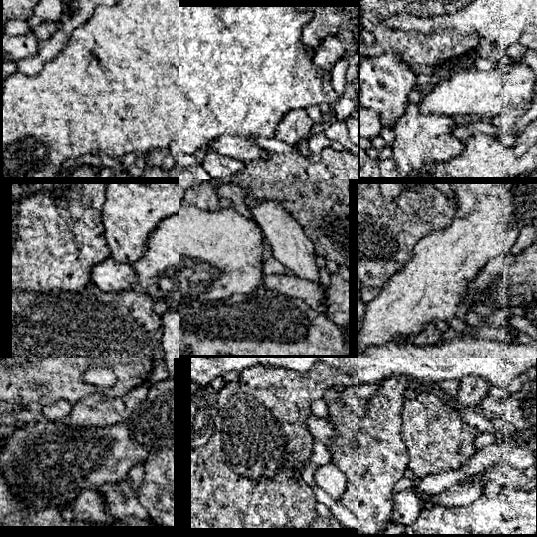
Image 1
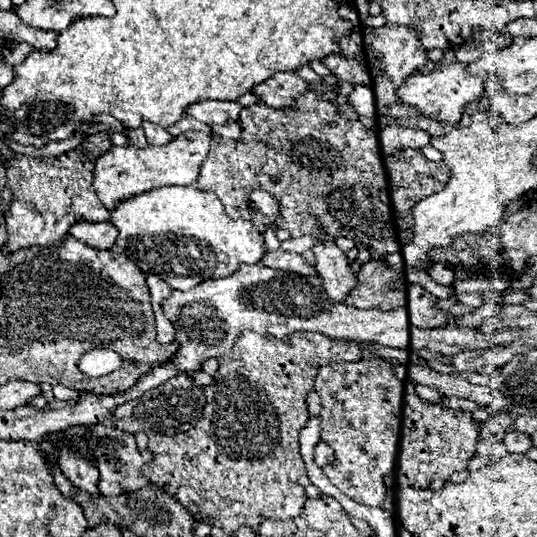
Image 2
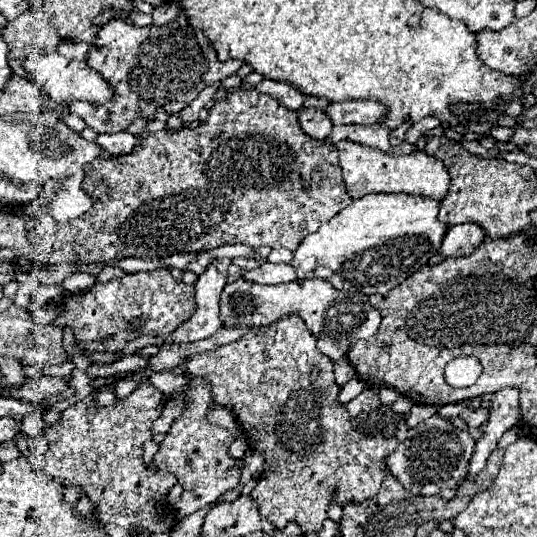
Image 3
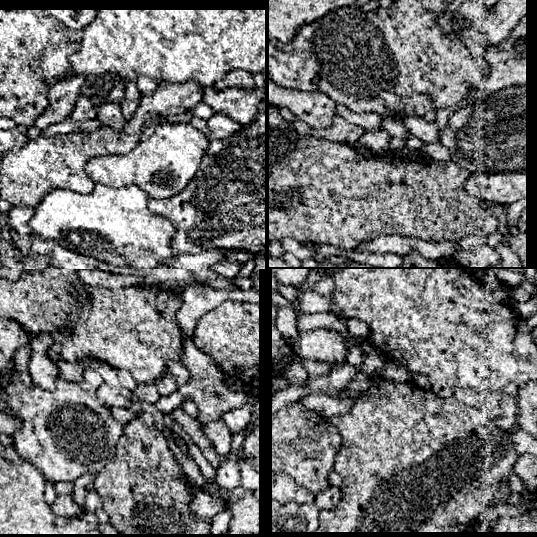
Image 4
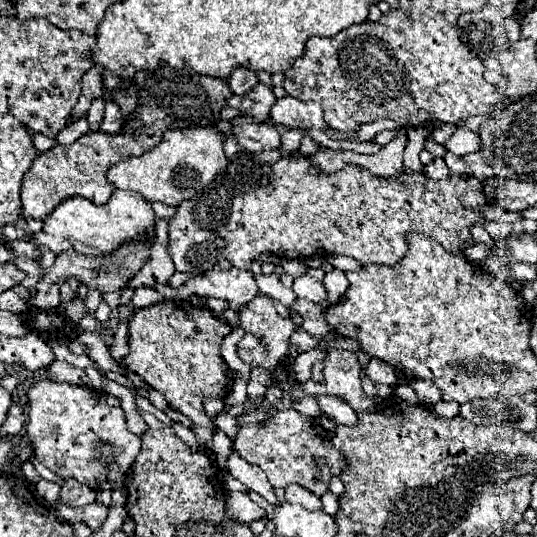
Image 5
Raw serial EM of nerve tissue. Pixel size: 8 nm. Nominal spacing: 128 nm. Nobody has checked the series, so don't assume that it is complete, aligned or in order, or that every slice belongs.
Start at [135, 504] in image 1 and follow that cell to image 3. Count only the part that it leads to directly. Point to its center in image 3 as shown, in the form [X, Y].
[433, 461]

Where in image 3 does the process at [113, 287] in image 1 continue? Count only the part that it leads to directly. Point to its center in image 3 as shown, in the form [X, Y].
[461, 240]

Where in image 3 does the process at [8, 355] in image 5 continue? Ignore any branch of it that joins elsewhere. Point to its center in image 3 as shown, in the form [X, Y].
[505, 412]

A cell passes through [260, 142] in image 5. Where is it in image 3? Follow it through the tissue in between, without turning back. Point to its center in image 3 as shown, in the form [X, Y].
[375, 136]

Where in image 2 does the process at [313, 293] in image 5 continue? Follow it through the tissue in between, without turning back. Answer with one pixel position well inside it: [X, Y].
[209, 319]

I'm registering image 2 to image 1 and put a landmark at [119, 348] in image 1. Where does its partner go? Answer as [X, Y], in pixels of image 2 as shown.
[109, 314]

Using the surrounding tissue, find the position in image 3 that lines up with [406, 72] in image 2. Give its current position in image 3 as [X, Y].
[123, 76]

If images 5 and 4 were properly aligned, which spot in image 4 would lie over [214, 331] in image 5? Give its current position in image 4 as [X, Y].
[191, 313]

